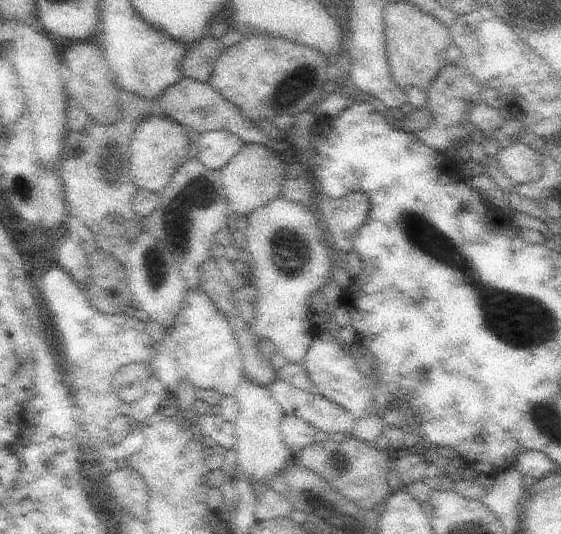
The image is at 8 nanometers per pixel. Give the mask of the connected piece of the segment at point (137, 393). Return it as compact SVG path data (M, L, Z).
M201 286L196 287L193 291L187 290L183 309L179 311L179 315L174 317L171 325L167 327L167 341L163 339L157 345L157 355L149 363L131 363L131 365L125 365L115 375L115 381L113 381L115 393L119 393L119 397L123 401L131 403L131 401L135 401L135 399L139 399L143 395L143 383L147 379L151 379L153 375L171 393L175 393L173 387L177 387L177 383L189 381L197 390L215 390L224 396L234 396L237 386L246 376L241 348L231 324L227 317L225 317L225 314L213 303L213 300L205 293L205 290Z

